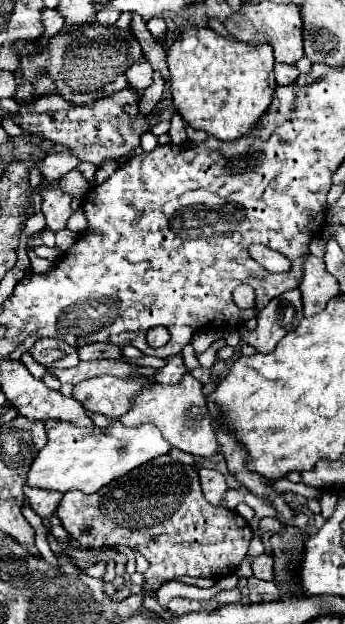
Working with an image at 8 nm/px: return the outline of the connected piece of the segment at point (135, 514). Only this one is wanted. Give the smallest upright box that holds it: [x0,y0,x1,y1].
[56,455,252,583]

